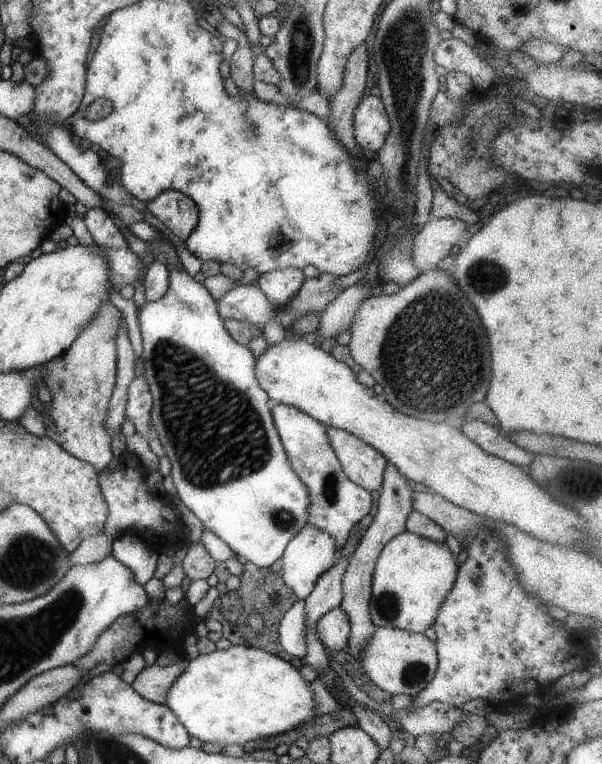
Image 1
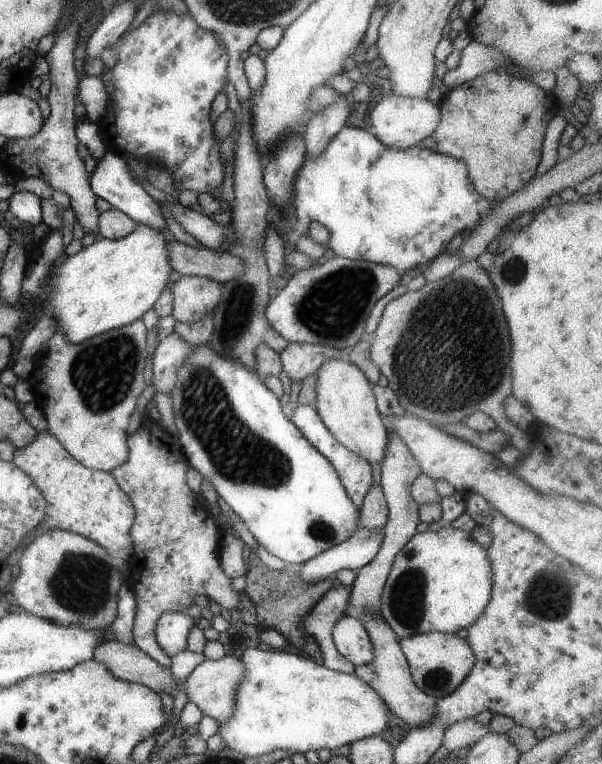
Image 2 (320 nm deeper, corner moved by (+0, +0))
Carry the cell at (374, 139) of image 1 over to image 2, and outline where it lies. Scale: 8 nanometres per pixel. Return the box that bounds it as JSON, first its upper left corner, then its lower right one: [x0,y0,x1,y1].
[367,95,440,150]

